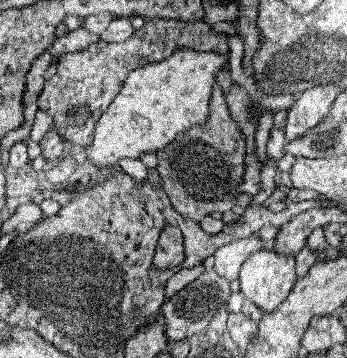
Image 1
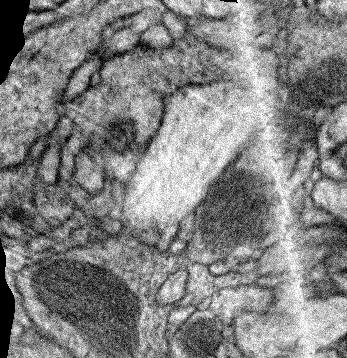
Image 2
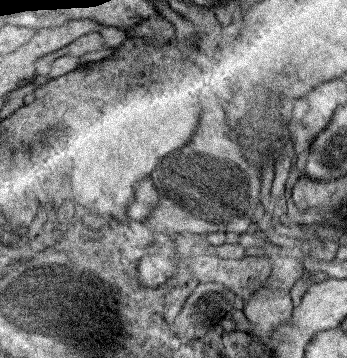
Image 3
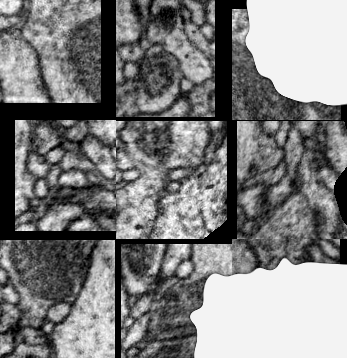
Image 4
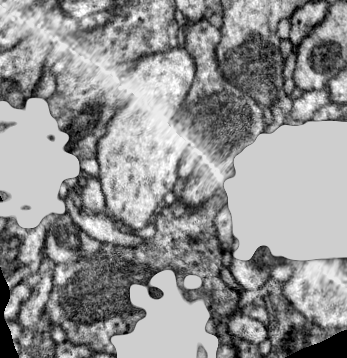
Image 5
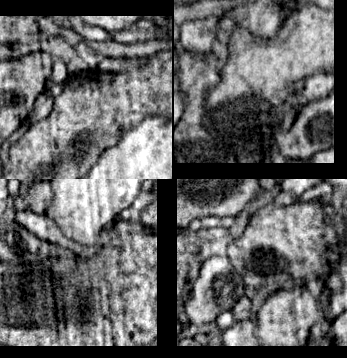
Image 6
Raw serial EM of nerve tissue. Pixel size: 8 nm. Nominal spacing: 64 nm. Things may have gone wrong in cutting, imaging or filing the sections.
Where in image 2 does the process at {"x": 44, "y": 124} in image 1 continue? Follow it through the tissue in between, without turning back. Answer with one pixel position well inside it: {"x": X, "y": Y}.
{"x": 73, "y": 146}

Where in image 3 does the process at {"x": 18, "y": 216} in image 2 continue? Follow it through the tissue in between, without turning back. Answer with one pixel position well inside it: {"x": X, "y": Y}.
{"x": 5, "y": 240}

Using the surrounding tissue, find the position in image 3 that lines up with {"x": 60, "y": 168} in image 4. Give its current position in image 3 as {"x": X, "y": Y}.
{"x": 329, "y": 255}

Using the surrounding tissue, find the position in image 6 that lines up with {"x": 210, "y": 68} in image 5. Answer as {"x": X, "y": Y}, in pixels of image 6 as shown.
{"x": 200, "y": 111}

